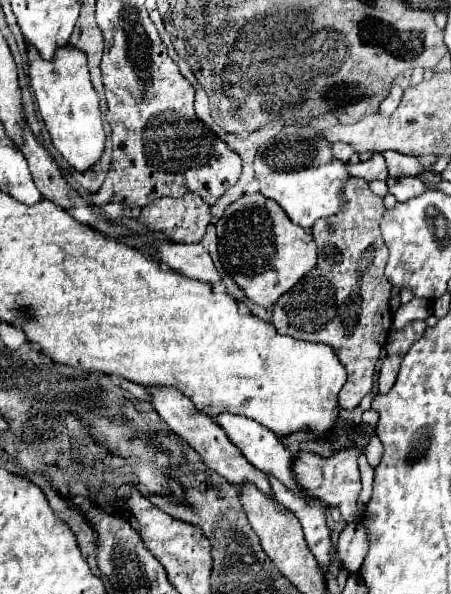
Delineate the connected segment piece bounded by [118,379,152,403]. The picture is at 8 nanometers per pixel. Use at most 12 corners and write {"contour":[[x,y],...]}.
{"contour":[[118,379],[118,385],[140,401],[152,401],[148,389]]}

